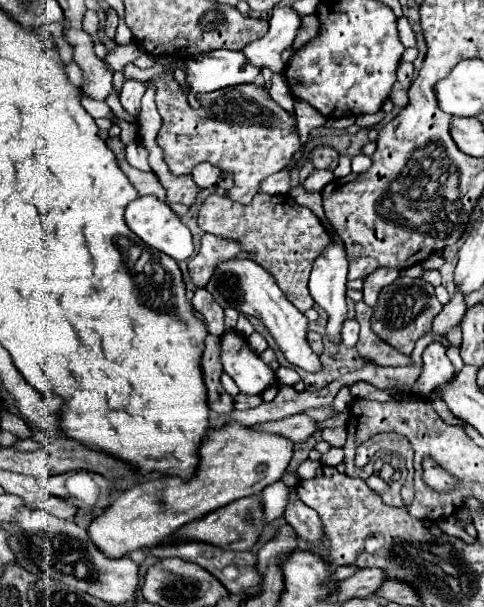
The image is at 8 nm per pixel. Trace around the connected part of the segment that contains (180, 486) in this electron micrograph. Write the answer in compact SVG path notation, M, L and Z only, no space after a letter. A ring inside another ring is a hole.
M225 423L207 435L199 455L201 461L197 473L189 481L179 477L161 477L137 483L133 489L123 491L113 505L87 527L91 541L111 559L125 557L135 549L149 549L185 523L195 521L235 499L259 495L267 485L279 481L293 457L293 443L277 433L255 431L241 423ZM261 465L265 465L265 469L257 471Z

